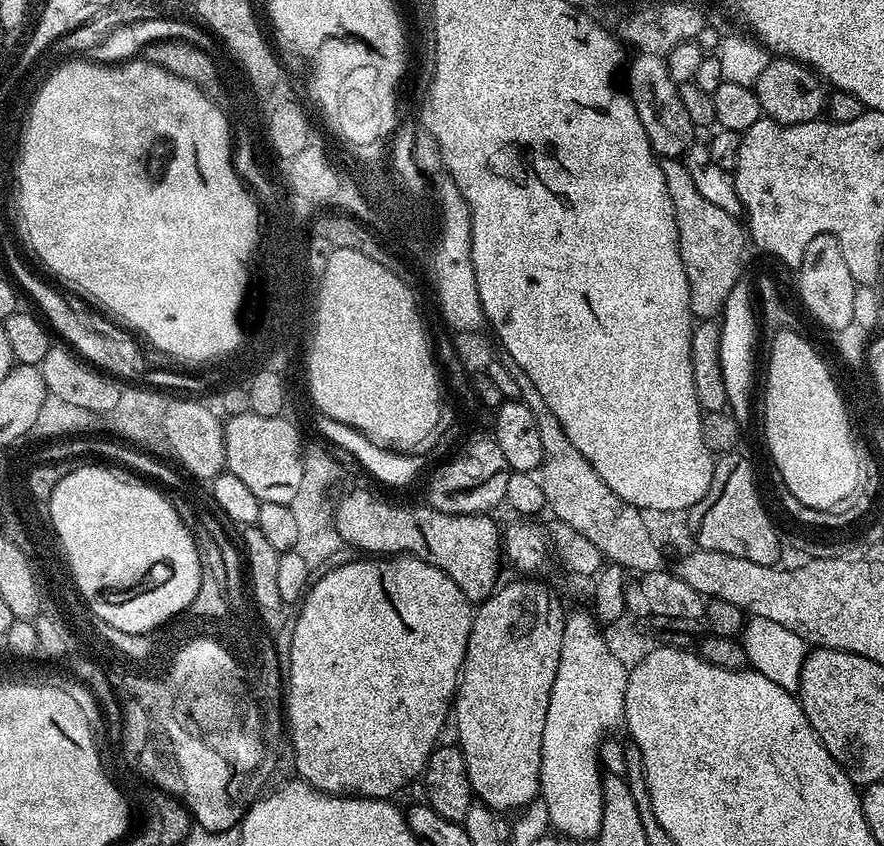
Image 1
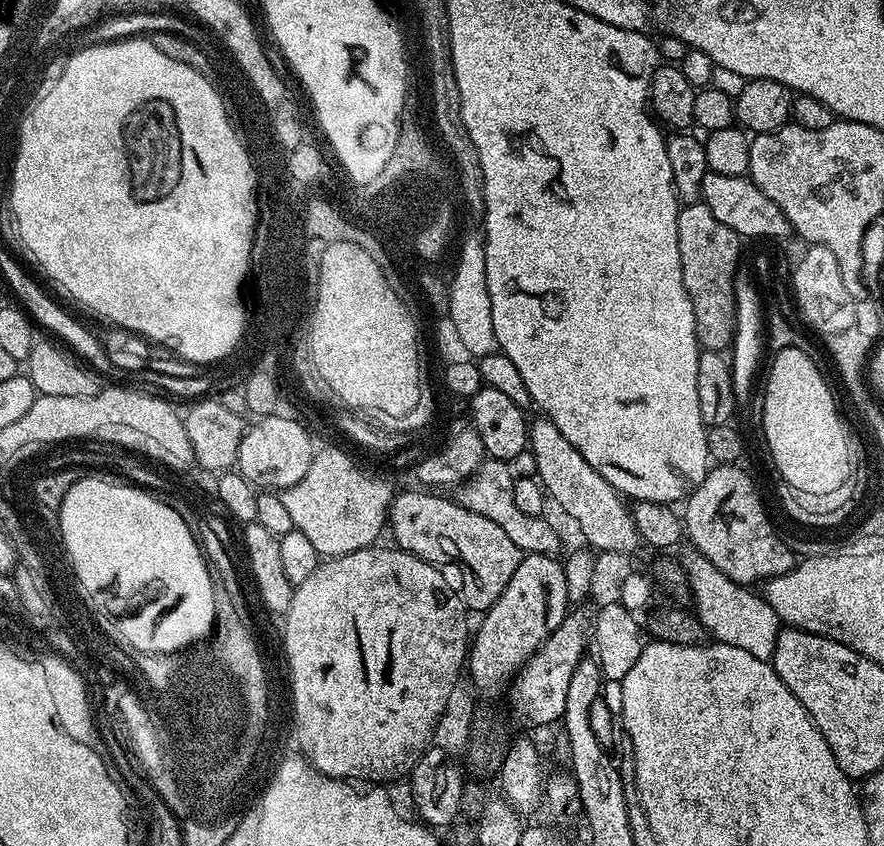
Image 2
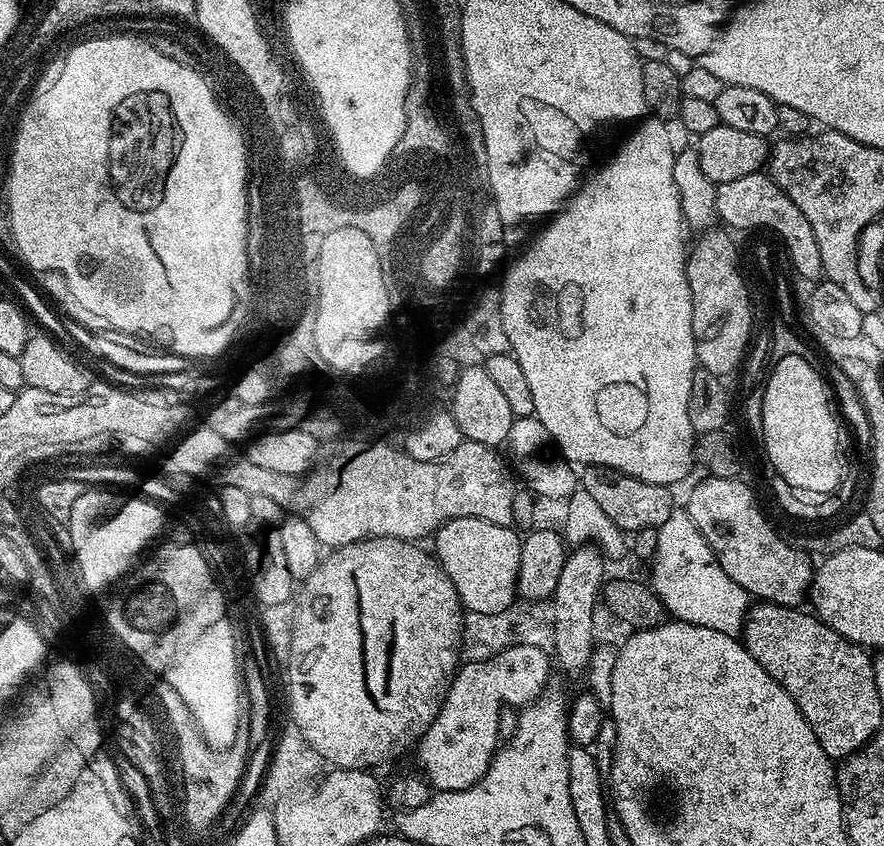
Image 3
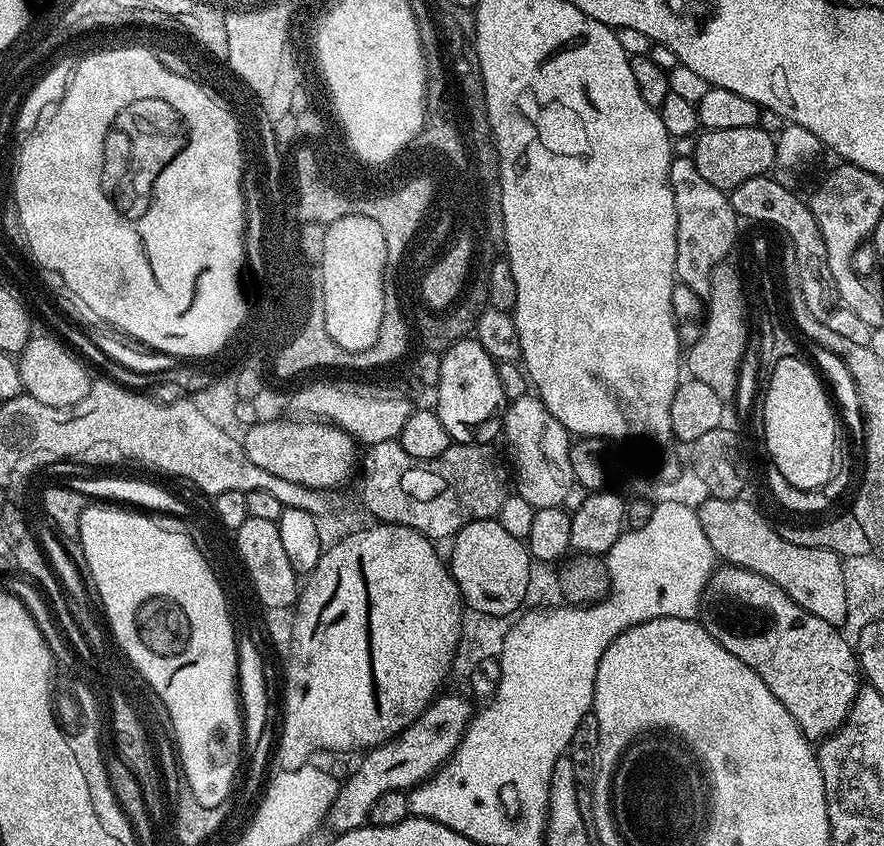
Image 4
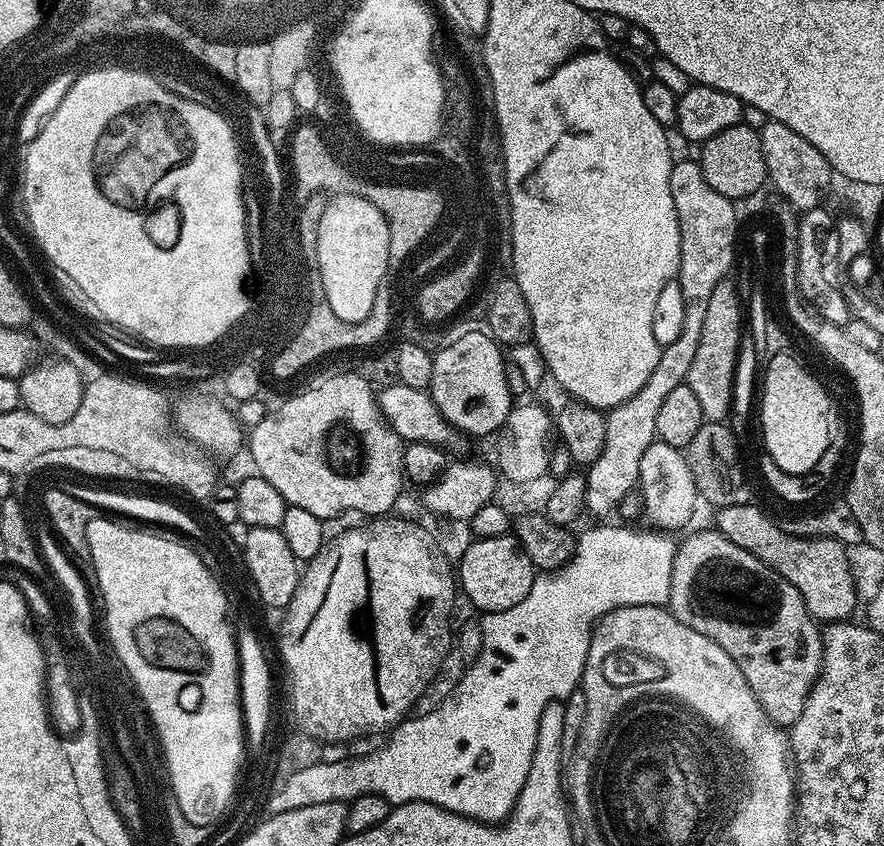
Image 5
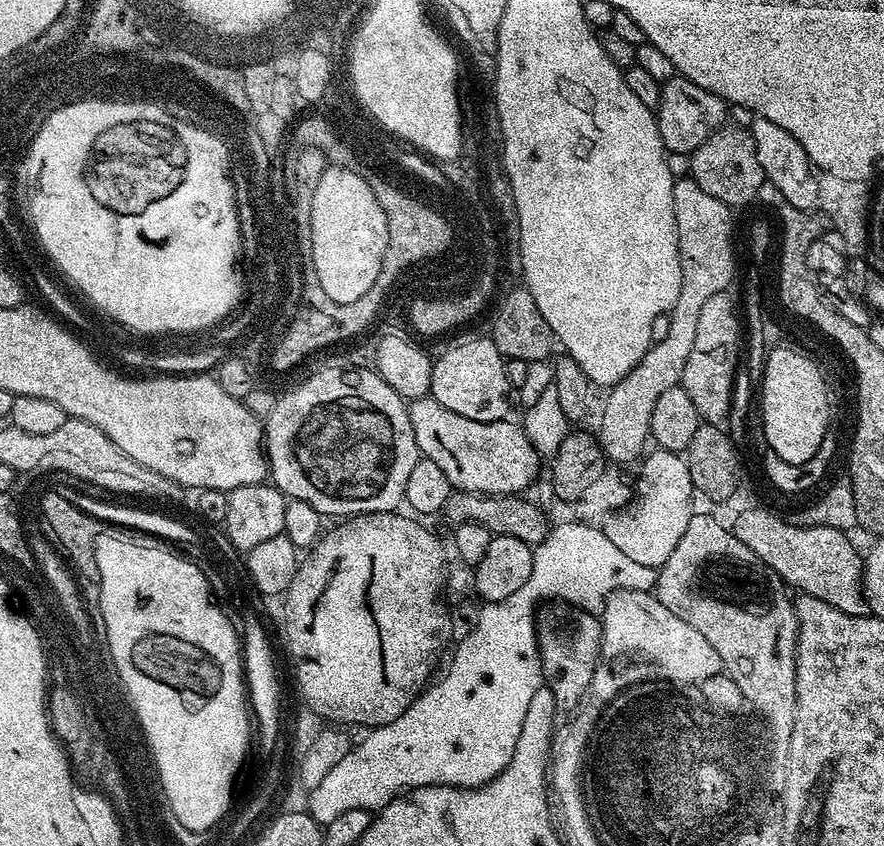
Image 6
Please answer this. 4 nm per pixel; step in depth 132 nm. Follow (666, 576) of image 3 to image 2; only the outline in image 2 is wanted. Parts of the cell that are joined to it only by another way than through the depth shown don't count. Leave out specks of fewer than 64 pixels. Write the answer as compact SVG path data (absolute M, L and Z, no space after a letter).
M692 554L686 560L686 569L694 611L705 633L713 641L738 646L738 650L746 650L746 654L754 654L754 658L771 661L782 622L764 601L763 595L751 587L736 584L726 578L726 574L722 574L714 562L699 554Z

